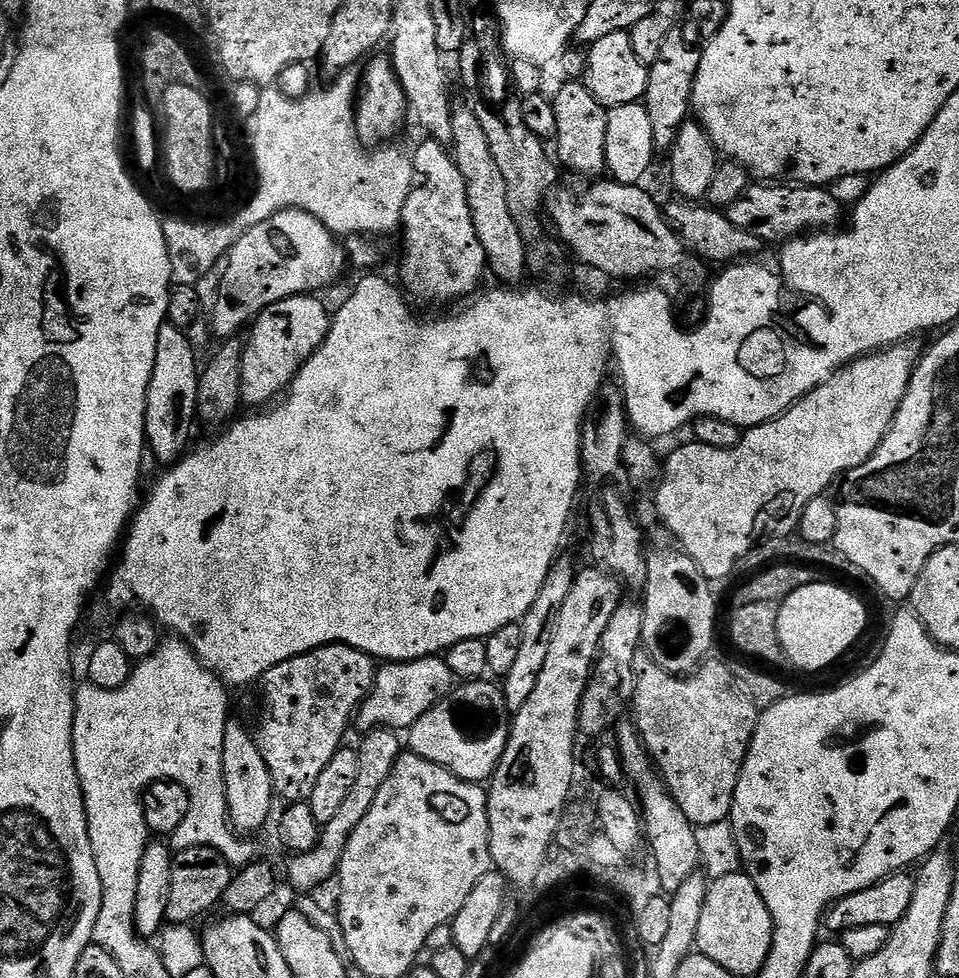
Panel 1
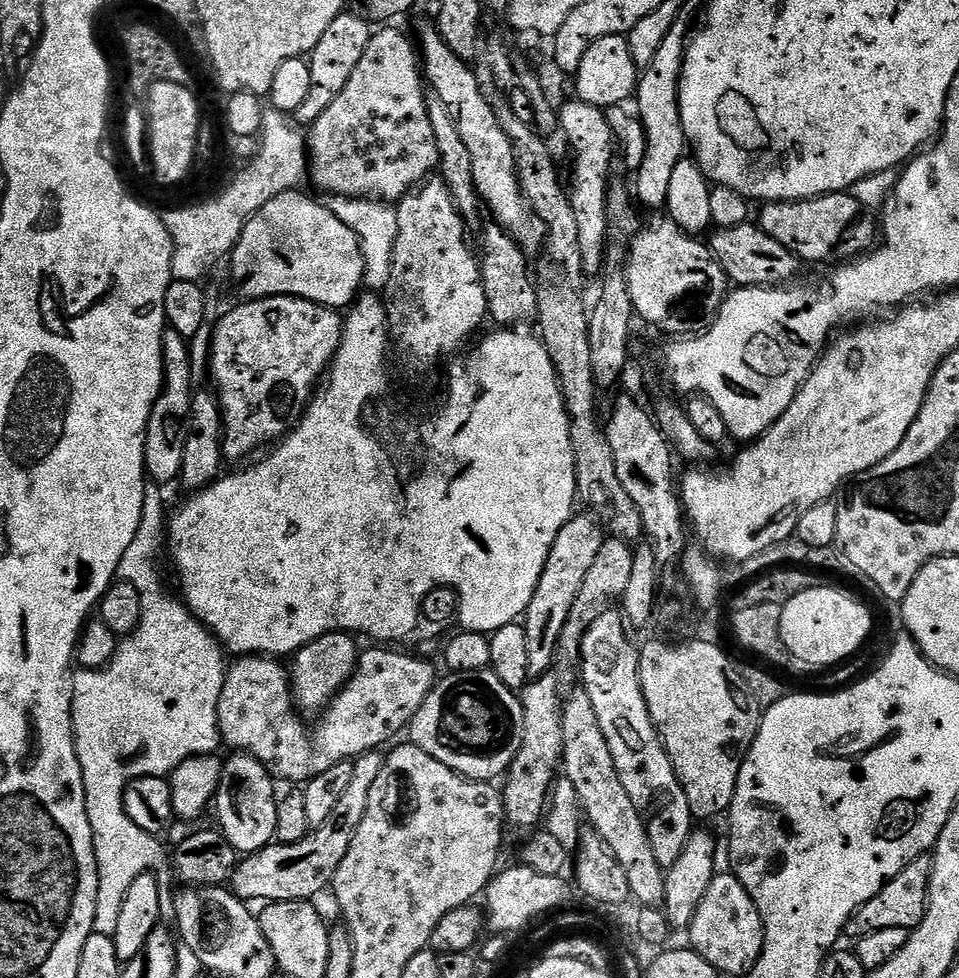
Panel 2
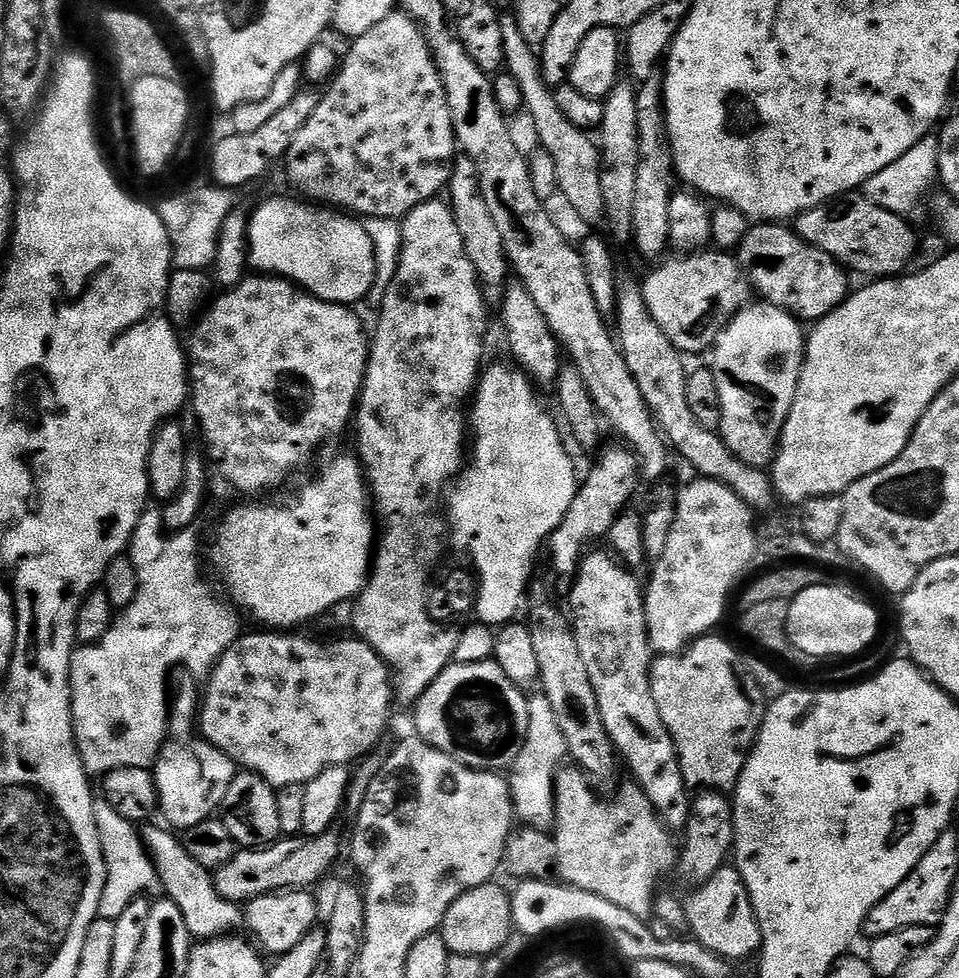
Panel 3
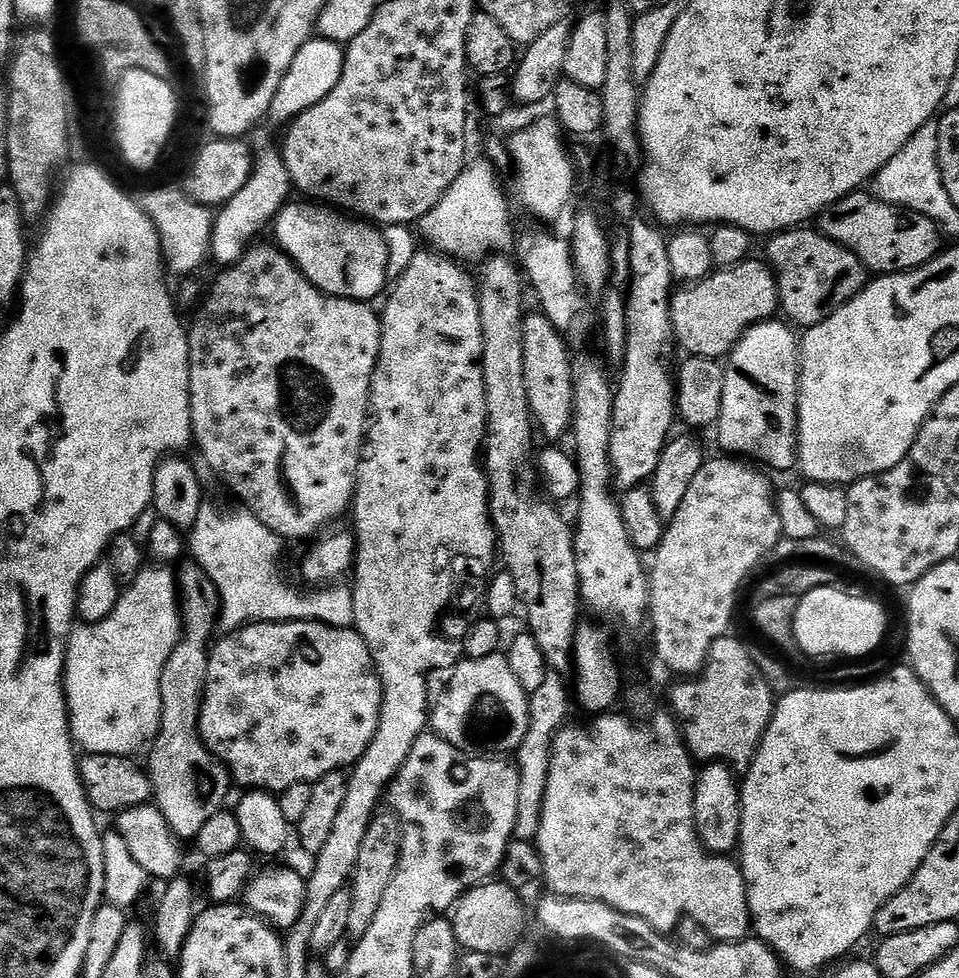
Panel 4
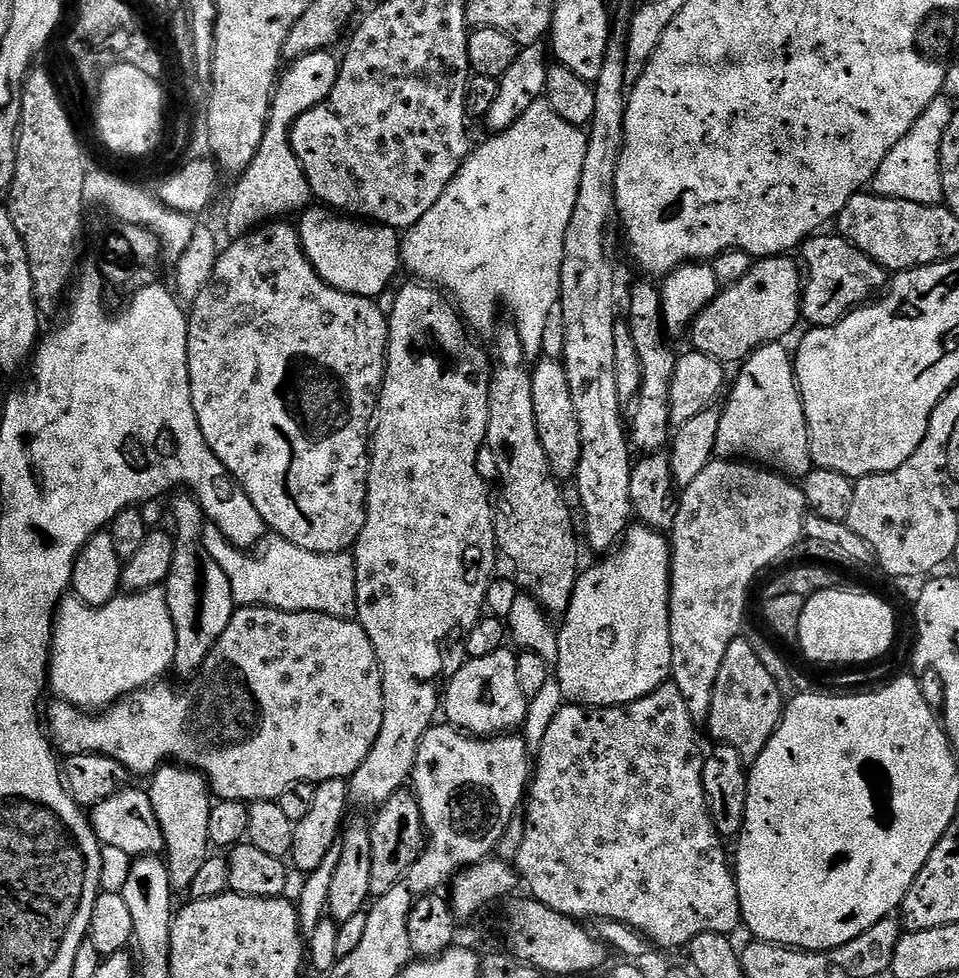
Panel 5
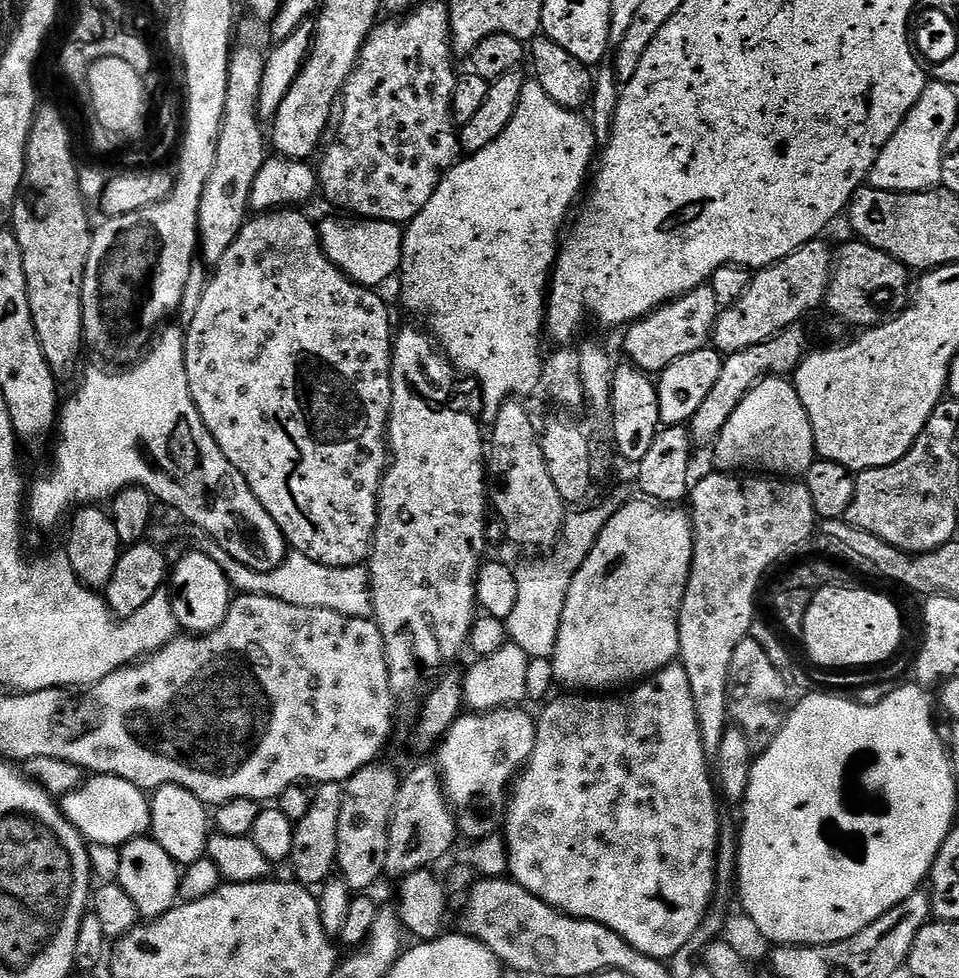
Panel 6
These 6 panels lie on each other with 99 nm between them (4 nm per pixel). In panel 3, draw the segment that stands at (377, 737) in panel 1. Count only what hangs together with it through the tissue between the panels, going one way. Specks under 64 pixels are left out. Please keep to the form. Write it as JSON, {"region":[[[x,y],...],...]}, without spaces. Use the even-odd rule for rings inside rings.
{"region":[[[333,830],[321,836],[290,836],[281,838],[266,848],[245,848],[237,850],[234,858],[221,868],[215,869],[214,879],[218,894],[231,904],[245,902],[281,890],[308,890],[332,868],[340,856],[339,831]]]}

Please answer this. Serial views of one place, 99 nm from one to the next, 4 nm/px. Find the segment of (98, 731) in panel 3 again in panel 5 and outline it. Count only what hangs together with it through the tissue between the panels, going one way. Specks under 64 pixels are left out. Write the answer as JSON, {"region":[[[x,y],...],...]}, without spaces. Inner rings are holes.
{"region":[[[211,526],[205,527],[202,532],[202,539],[206,550],[210,550],[210,554],[218,562],[218,566],[222,566],[222,570],[226,570],[226,578],[230,578],[232,583],[233,593],[240,594],[244,592],[243,603],[248,606],[259,606],[262,608],[281,608],[287,612],[321,612],[327,616],[334,618],[342,618],[343,620],[351,620],[356,614],[356,595],[358,594],[358,582],[356,581],[356,558],[355,555],[348,552],[311,552],[310,550],[302,550],[302,546],[294,546],[294,542],[289,540],[281,540],[279,538],[272,538],[267,541],[268,549],[265,550],[261,556],[252,556],[256,554],[249,554],[243,548],[236,548],[230,543],[228,539],[221,534],[216,528]],[[163,587],[152,588],[148,592],[133,592],[131,594],[117,595],[106,606],[101,608],[89,608],[82,601],[77,600],[75,595],[68,594],[61,599],[58,611],[54,617],[52,629],[52,654],[50,657],[50,688],[57,692],[61,701],[67,702],[81,710],[104,710],[121,700],[123,696],[129,696],[131,692],[137,692],[140,688],[149,687],[161,679],[160,676],[172,667],[172,659],[176,653],[176,635],[174,634],[174,622],[170,618],[170,606],[166,602],[166,594]]]}

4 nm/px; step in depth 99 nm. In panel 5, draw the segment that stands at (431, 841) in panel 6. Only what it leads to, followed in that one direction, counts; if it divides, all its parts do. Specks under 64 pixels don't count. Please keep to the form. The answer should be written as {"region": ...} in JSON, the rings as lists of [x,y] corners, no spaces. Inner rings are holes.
{"region":[[[411,790],[395,792],[392,797],[375,809],[373,820],[370,820],[372,849],[374,850],[374,871],[370,874],[372,896],[384,896],[414,866],[414,862],[424,852],[424,819],[422,810],[416,801],[416,793]]]}

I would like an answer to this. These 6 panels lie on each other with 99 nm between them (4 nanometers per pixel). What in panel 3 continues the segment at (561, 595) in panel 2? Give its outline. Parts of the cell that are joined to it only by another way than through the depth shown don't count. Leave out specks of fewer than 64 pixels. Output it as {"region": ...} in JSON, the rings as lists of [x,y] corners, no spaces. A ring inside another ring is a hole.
{"region":[[[615,443],[609,448],[604,446],[599,449],[600,464],[594,465],[588,477],[579,481],[574,502],[570,502],[570,510],[566,510],[566,518],[562,518],[562,522],[552,532],[552,568],[560,576],[575,577],[580,569],[580,561],[595,545],[592,543],[607,537],[620,513],[631,505],[628,503],[636,492],[636,483],[641,483],[640,463],[636,461],[636,453],[623,443]]]}

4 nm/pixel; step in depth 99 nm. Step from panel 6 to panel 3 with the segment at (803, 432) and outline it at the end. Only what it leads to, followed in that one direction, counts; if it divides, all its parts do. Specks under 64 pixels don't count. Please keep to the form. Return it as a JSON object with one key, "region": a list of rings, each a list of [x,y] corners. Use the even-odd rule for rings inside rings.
{"region":[[[752,302],[741,308],[740,313],[724,327],[724,332],[716,340],[714,345],[716,357],[710,361],[710,367],[718,382],[718,398],[722,398],[722,422],[720,423],[722,437],[733,455],[740,459],[742,463],[749,464],[755,468],[767,469],[771,465],[772,457],[776,451],[776,445],[780,442],[784,423],[790,414],[792,403],[796,397],[798,382],[800,381],[800,368],[804,364],[804,349],[806,347],[806,332],[805,329],[802,330],[800,328],[803,328],[801,321],[797,320],[795,316],[791,316],[790,313],[784,312],[781,308],[776,308],[773,304],[767,302]]]}

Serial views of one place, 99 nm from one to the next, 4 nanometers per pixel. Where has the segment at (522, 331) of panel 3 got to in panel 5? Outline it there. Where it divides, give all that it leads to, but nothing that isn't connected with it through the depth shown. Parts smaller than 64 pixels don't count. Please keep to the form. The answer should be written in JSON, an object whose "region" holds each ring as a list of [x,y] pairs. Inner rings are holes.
{"region":[[[537,359],[531,365],[538,438],[542,442],[542,450],[546,450],[546,458],[552,467],[552,475],[560,482],[571,481],[576,475],[578,462],[582,458],[578,414],[574,414],[574,398],[570,398],[570,382],[566,382],[566,370],[563,363],[559,359],[544,359]]]}

